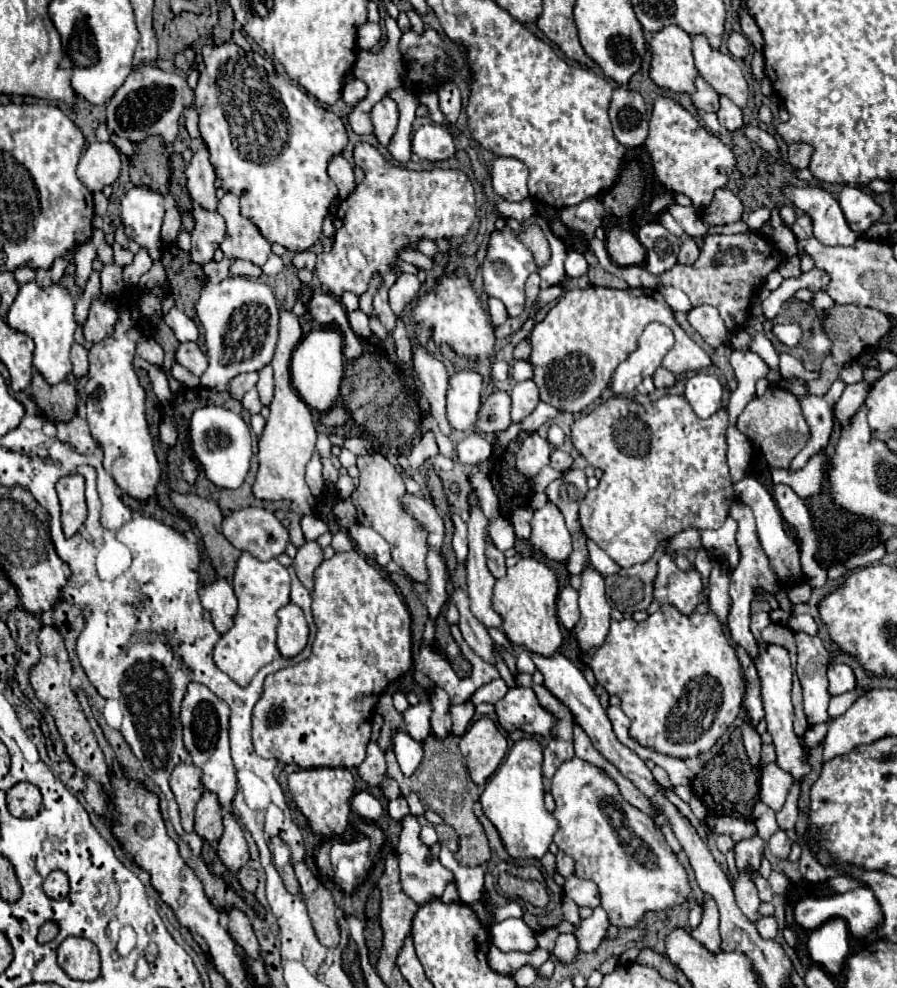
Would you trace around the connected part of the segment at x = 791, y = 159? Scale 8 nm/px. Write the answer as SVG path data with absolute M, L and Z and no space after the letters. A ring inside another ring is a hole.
M792 143L788 147L788 163L792 165L792 169L798 169L798 171L808 169L810 157L812 157L812 147L806 143Z

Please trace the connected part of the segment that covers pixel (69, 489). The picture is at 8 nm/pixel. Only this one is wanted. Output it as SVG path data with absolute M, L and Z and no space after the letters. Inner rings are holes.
M74 473L66 475L56 483L56 493L62 505L62 529L66 537L72 537L80 525L86 521L86 503L84 503L84 477Z

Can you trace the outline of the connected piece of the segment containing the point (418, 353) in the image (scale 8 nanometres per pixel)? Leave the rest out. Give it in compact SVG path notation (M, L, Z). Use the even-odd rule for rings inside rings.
M418 347L414 351L412 359L414 359L414 367L420 373L420 379L424 383L434 419L438 421L440 431L444 435L450 435L450 425L446 421L446 389L448 389L446 367L422 347Z

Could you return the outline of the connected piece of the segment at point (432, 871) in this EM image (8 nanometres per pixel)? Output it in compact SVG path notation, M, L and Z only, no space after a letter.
M406 815L402 819L402 833L400 833L400 843L398 843L398 859L400 859L400 879L402 879L402 889L404 893L414 899L418 905L424 905L428 901L438 899L448 883L456 883L456 877L450 869L446 869L440 861L430 861L430 849L418 839L420 825L414 815Z

